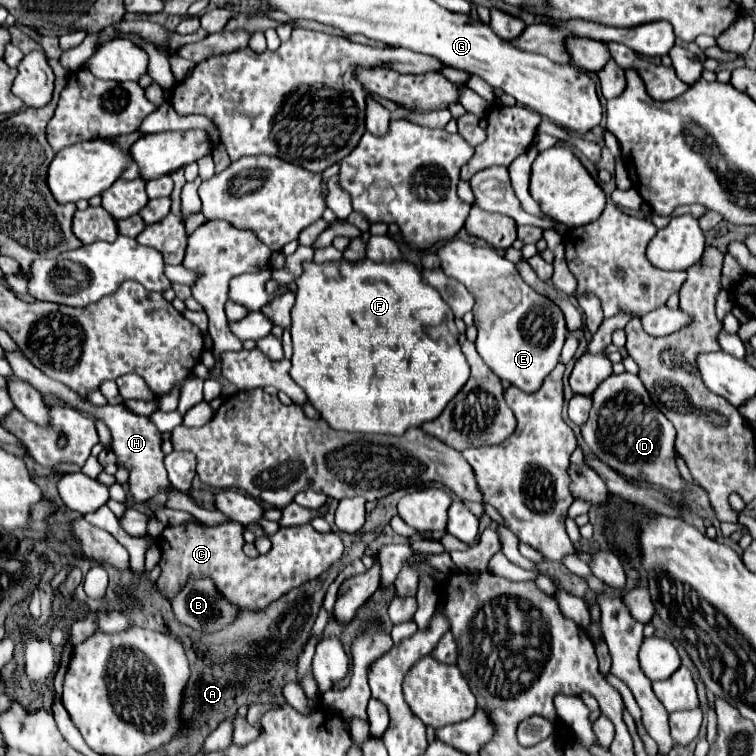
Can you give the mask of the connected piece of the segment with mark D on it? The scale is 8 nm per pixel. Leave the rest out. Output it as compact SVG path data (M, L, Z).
M629 372L613 374L599 384L591 398L593 408L589 420L581 426L581 434L601 462L635 482L655 484L655 488L667 488L669 492L685 488L673 458L675 428L655 408L639 376Z

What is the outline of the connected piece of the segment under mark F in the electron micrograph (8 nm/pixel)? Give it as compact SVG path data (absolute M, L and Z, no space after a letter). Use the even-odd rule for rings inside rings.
M369 258L359 262L303 262L301 266L303 274L295 280L297 300L291 310L291 378L307 392L321 418L335 430L393 436L403 436L407 428L435 420L469 380L469 364L459 346L431 340L423 332L423 326L445 321L448 306L439 292L425 282L421 270L407 260L375 264Z

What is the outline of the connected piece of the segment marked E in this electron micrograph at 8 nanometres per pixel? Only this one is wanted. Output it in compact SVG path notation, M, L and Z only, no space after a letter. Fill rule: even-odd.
M449 240L439 248L441 270L459 280L475 298L473 318L477 326L477 352L483 362L509 384L535 392L543 378L557 366L567 336L565 316L557 304L523 282L513 262L505 260L491 246L475 246L463 240ZM507 304L515 304L507 310Z

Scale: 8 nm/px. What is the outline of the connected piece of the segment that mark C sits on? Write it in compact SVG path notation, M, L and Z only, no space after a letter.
M187 522L179 526L167 526L159 536L161 576L155 582L157 592L171 600L175 594L179 594L187 580L211 578L217 592L229 604L237 604L241 610L257 612L285 596L291 588L297 588L321 576L325 570L329 570L331 564L341 558L345 550L341 538L335 532L323 534L307 524L279 528L279 532L271 536L273 548L267 554L249 558L241 550L241 530L243 526L239 522L227 522L219 526L199 526L195 522Z

